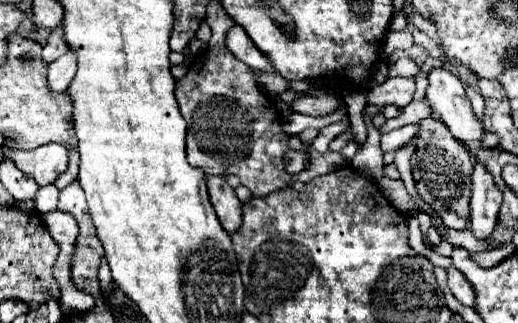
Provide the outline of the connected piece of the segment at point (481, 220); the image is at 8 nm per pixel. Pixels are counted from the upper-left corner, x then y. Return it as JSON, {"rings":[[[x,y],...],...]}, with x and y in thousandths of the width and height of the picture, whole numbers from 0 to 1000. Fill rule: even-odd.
{"rings":[[[927,498],[915,505],[915,536],[911,536],[911,616],[907,616],[907,678],[911,703],[907,715],[923,740],[942,740],[950,721],[958,678],[961,678],[961,647],[969,635],[969,591],[954,573],[954,548],[934,523]]]}

